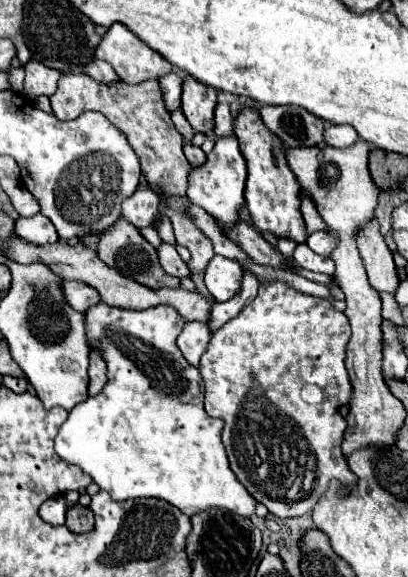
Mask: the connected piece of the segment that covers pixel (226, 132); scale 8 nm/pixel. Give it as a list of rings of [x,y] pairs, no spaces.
[[[218,104],[216,106],[216,126],[214,126],[216,138],[226,138],[232,136],[232,116],[228,104]]]

